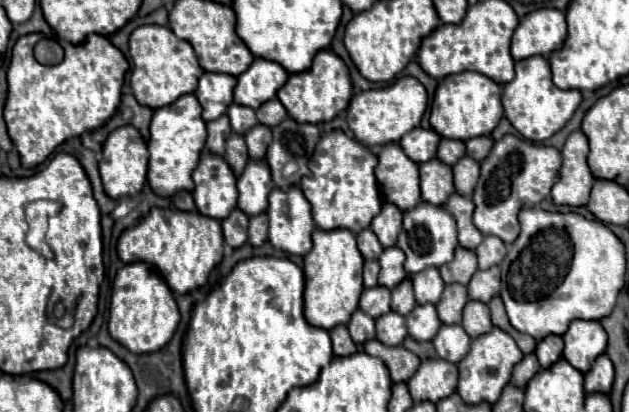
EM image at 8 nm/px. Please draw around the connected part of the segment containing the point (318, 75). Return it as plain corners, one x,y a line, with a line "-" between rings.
323,50
315,56
313,66
307,72
299,72
299,74
291,74
287,84
283,84
283,88
279,88
277,98
281,100
281,104
287,108
289,116
303,122
311,122
311,124
319,124
319,122
327,122
331,118
335,118
339,112
343,112
351,100
351,78
349,78
349,70
345,66
345,62
331,50

